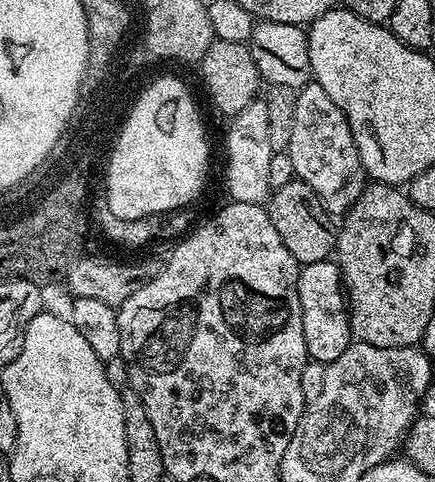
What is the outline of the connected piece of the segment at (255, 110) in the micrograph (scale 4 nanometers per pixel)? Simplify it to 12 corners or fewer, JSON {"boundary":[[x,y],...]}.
{"boundary":[[266,102],[227,128],[223,180],[237,204],[266,205],[273,149]]}

